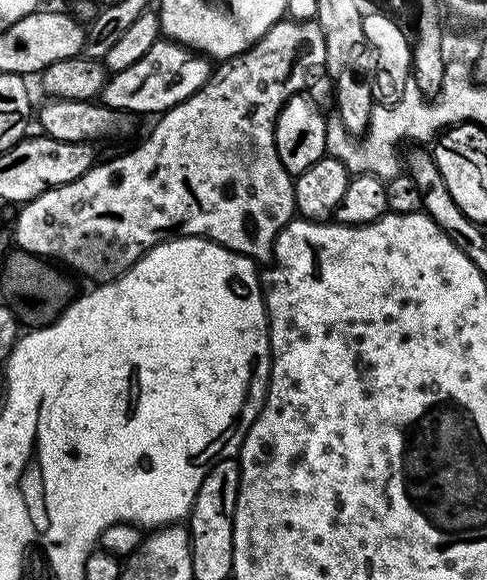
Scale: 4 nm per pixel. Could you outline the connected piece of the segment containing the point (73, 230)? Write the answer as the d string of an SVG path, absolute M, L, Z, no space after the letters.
M282 18L278 20L277 23L269 27L268 32L248 52L236 57L232 62L222 63L220 65L221 69L218 72L216 69L210 75L206 84L195 95L170 108L168 112L160 113L158 120L161 121L154 126L153 133L134 152L125 152L122 156L107 161L106 164L94 163L93 167L87 170L87 174L75 178L75 182L67 182L63 186L47 190L42 196L36 196L35 199L28 200L26 204L20 205L18 212L21 213L17 216L16 247L20 251L29 252L32 256L48 258L50 261L64 266L70 273L78 272L79 275L86 276L89 280L97 280L93 282L108 282L119 279L150 248L154 248L156 244L164 244L166 240L176 237L178 234L203 236L207 240L213 240L225 248L230 248L232 252L237 252L241 256L250 258L268 257L273 251L273 244L277 241L277 236L295 216L294 177L283 166L283 162L279 162L279 154L273 141L273 125L277 123L277 113L280 112L281 105L290 96L300 93L304 89L301 87L317 71L320 73L324 66L325 39L323 38L323 30L317 24L316 19L290 20Z

